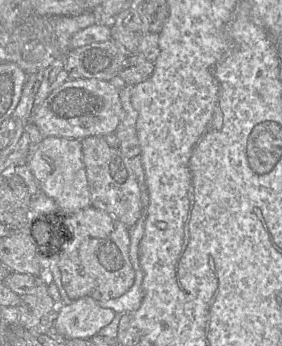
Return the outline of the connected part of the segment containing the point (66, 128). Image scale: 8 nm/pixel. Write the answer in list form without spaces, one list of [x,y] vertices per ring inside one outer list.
[[[68,79],[54,89],[39,108],[33,107],[30,121],[43,137],[62,137],[82,140],[89,136],[113,134],[122,119],[119,90],[110,81],[99,79]]]

